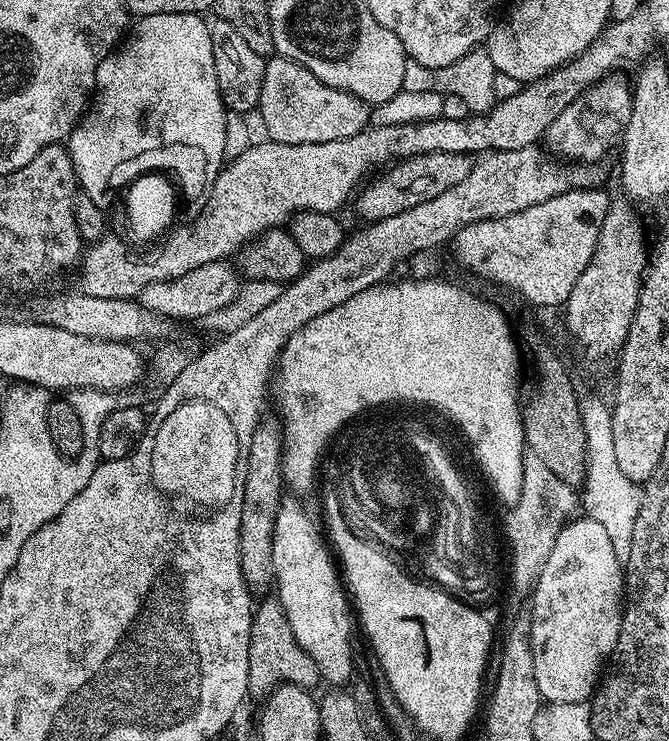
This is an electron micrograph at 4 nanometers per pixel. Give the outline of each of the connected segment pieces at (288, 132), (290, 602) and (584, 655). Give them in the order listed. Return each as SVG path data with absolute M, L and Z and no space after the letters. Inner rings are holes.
M273 55L264 65L258 117L264 123L267 139L283 144L313 144L350 138L369 127L369 105L337 88L326 86L310 70L285 56Z
M284 498L280 502L274 522L272 575L274 592L286 614L292 637L298 647L312 659L314 666L318 666L321 681L328 683L329 680L332 683L329 685L332 686L347 685L354 673L354 612L350 607L350 597L342 583L337 561L321 529L320 532L316 529L316 524L308 517L307 510L296 500Z
M576 518L564 525L557 536L557 541L554 542L553 549L550 552L550 558L548 558L546 564L542 566L542 572L530 593L530 601L531 600L532 609L530 609L530 615L532 621L530 622L530 650L534 656L534 682L538 682L538 690L540 691L541 697L549 704L591 701L602 679L602 673L605 671L604 659L606 659L607 656L609 659L609 657L615 653L618 634L620 633L620 614L625 605L624 570L622 565L618 562L618 557L614 555L614 545L610 543L610 538L606 534L604 525L600 525L598 522L587 518Z

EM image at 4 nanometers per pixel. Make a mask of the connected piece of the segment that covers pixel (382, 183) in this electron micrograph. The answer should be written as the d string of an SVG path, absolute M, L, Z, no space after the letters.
M431 152L393 163L387 171L380 174L385 174L385 176L377 175L369 179L357 191L354 197L356 212L364 222L402 214L402 210L410 210L410 206L418 206L418 202L430 202L430 198L438 198L438 194L450 190L450 186L458 186L458 182L462 182L462 178L470 174L473 163L471 155L450 154L449 152Z

